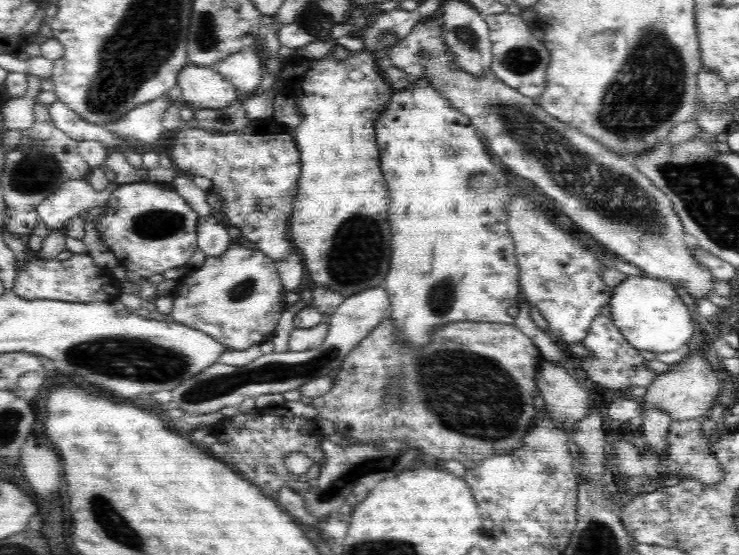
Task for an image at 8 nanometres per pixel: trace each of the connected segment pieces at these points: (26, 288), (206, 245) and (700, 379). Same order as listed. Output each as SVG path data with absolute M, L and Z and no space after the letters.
M74 253L67 260L43 260L32 257L24 269L17 270L12 290L28 300L48 299L64 302L106 302L121 294L120 280L109 270L99 267L89 253Z
M212 215L198 217L197 246L208 257L220 256L231 245L231 237L227 228L216 221Z
M701 348L695 355L690 355L689 352L683 362L670 365L673 368L670 372L656 374L657 380L648 386L641 402L663 410L671 418L671 422L704 419L717 410L714 403L722 385L718 379L721 374L711 369L710 361L702 357L703 352L708 351Z

